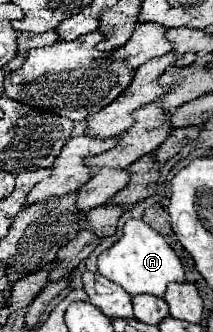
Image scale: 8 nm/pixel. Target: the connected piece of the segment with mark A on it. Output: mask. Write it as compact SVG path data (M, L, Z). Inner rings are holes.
M127 219L121 237L97 257L97 271L113 283L121 285L131 295L151 293L163 297L171 281L185 281L183 265L177 253L163 239L163 235L153 231L143 219Z

